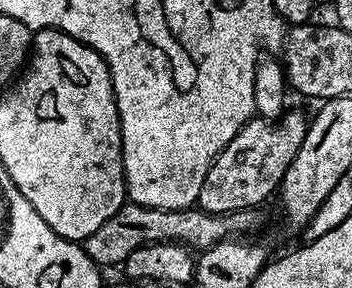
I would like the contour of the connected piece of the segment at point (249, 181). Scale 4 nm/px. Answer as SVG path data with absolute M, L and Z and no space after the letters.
M288 109L278 121L267 121L255 116L229 140L225 149L215 157L197 203L198 209L210 214L232 214L238 210L253 210L262 207L262 202L278 191L283 183L289 164L307 135L308 115L299 110Z

